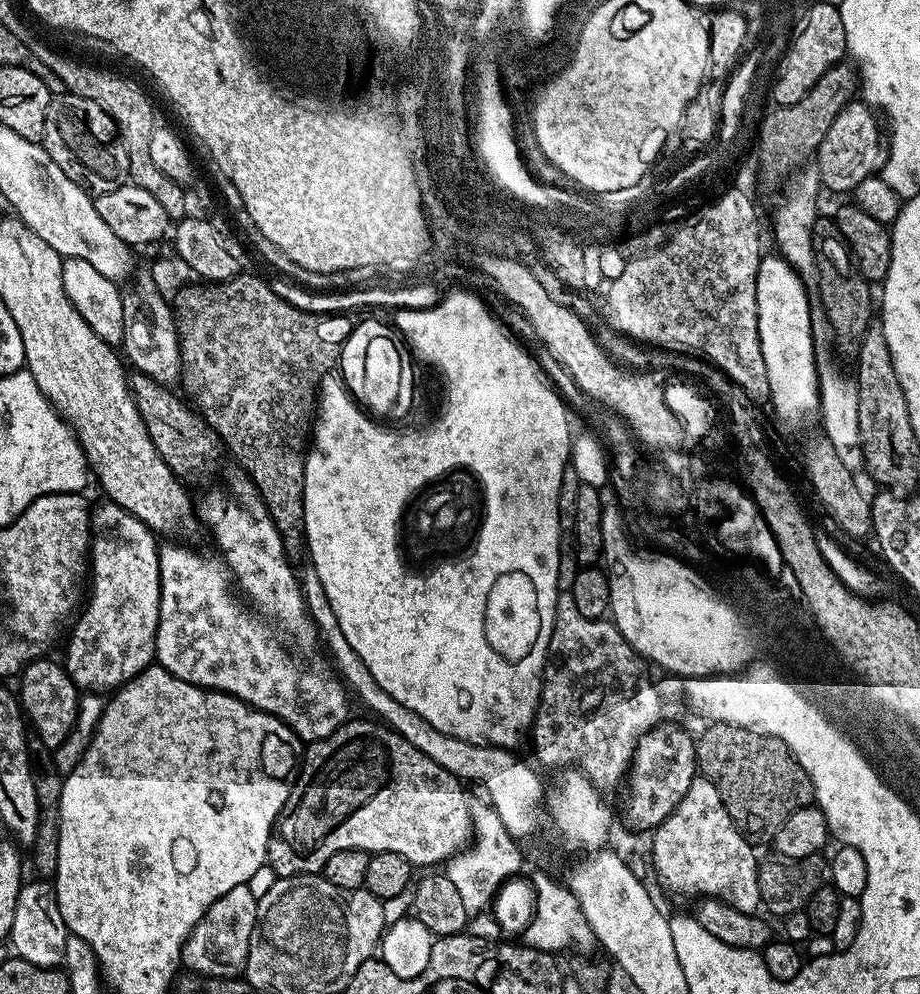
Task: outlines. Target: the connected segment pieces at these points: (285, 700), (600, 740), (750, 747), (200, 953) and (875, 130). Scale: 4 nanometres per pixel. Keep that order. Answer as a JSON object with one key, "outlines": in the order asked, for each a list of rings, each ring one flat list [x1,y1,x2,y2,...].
{"outlines":[[[168,542,165,543,168,545,163,545,160,548,160,617,158,618,158,630,156,631,156,660,159,667,194,686,210,688,213,692,224,692,227,696,236,696,244,704,250,705,251,708,256,708,260,712,269,712,271,716,276,716,284,724,287,724,301,741,321,740,330,734,334,734,334,730,341,728,350,716,350,713,348,713,350,696,340,676,331,667,329,669,323,668,320,664,312,664,307,668,286,645,280,644,279,638,272,633,271,626,262,617,255,616,254,613,247,612,242,605,236,604,235,598,232,597,232,576,228,573,228,568,222,561,211,560,210,557,203,556,202,553,195,552,192,548,183,548,182,545,176,543,180,542]],[[571,594,556,598,556,621,550,634,548,656,544,660,544,675,540,690,540,705,532,720,530,740,536,756,548,768,563,769,575,765,595,788,608,794,611,788,621,787,629,774,636,744,642,735,661,723,662,701,655,683,644,677,645,665,637,659,636,651,622,638,611,619,585,618]],[[713,723,712,736,716,736,716,760,712,760,712,774,707,776,707,780,714,782,718,794,722,798,722,806,730,814,730,818,736,823,736,828,743,834,745,841,749,845,764,844,775,841,776,831,794,814,794,810,807,808,813,803,814,793,812,783,802,770,802,766,792,756,786,745,778,738,766,736,763,732,751,732,745,728,735,728,733,724]],[[248,884,234,886,194,926,186,938,180,955,183,967,189,973,198,976,231,976,239,977,248,961,250,942,256,925,256,902,258,896]],[[853,102,848,104,830,122,830,130,826,130,826,138,822,138,820,148,814,154,814,167,820,173,820,183,825,188,834,191,851,193,867,176,873,175,877,170,883,169,886,159,886,144,882,139,882,128,876,125,878,116,873,109,863,102]]]}

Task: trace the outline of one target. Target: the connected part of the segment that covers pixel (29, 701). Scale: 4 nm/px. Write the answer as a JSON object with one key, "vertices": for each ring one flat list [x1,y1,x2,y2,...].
{"vertices":[[52,658,32,660,25,666,24,671,19,673,18,699,34,736,34,731,36,731,37,738,46,747,60,748,67,742,68,735,71,734,72,727,76,724,76,715,80,712,81,693,69,678,63,663,56,661,55,664,54,661,48,659]]}

